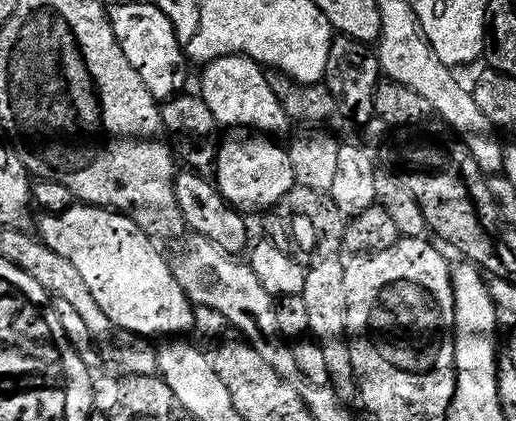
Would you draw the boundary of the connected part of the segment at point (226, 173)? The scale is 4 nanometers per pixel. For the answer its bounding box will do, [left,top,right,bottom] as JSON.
[213,132,295,216]

